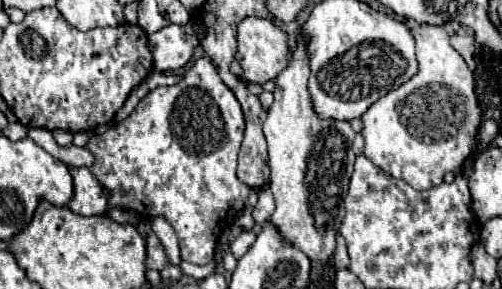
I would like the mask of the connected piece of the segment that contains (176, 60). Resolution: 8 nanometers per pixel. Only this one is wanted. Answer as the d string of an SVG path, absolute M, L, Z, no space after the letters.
M197 19L187 25L167 25L149 35L149 51L153 55L153 67L157 71L175 71L183 67L193 49L199 45L205 29Z

